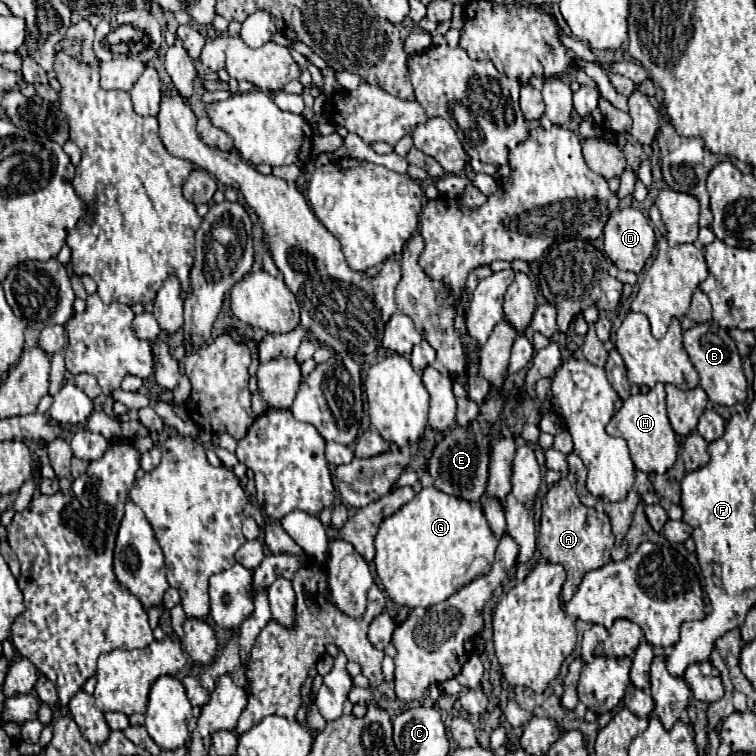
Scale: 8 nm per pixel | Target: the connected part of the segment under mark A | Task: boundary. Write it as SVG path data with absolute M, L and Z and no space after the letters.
M570 472L568 476L560 478L560 482L556 482L544 502L542 502L542 514L539 522L538 530L538 547L539 550L548 560L554 564L562 564L566 570L566 582L562 586L562 600L568 602L586 572L596 570L604 564L610 562L610 550L614 546L614 534L610 530L610 518L606 512L596 510L596 508L586 508L576 492L576 474Z

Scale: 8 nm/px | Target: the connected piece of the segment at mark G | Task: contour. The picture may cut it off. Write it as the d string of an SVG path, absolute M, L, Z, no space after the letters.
M422 488L398 512L384 518L376 534L376 576L388 598L406 608L428 608L448 600L462 586L492 568L496 536L488 528L482 508L456 500L436 488Z

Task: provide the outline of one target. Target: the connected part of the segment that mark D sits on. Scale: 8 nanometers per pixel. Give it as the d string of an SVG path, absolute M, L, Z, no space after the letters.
M638 208L616 210L604 226L604 252L620 270L640 274L654 242L654 228Z

